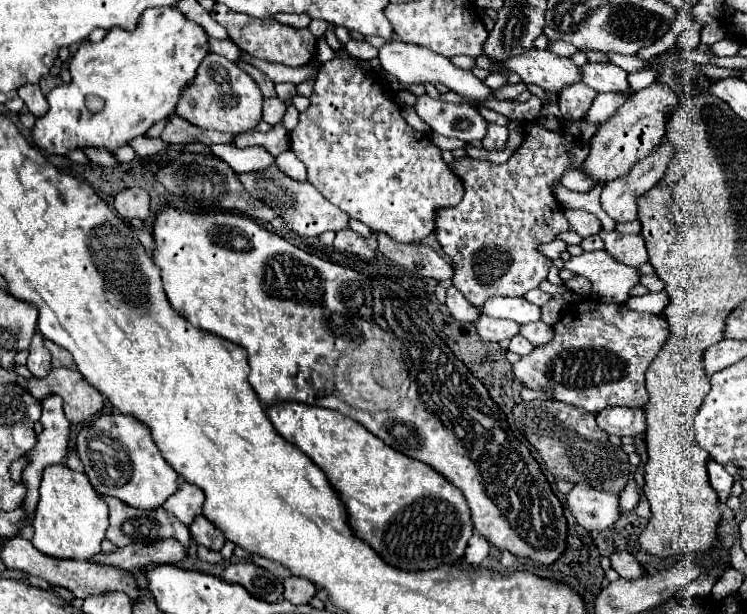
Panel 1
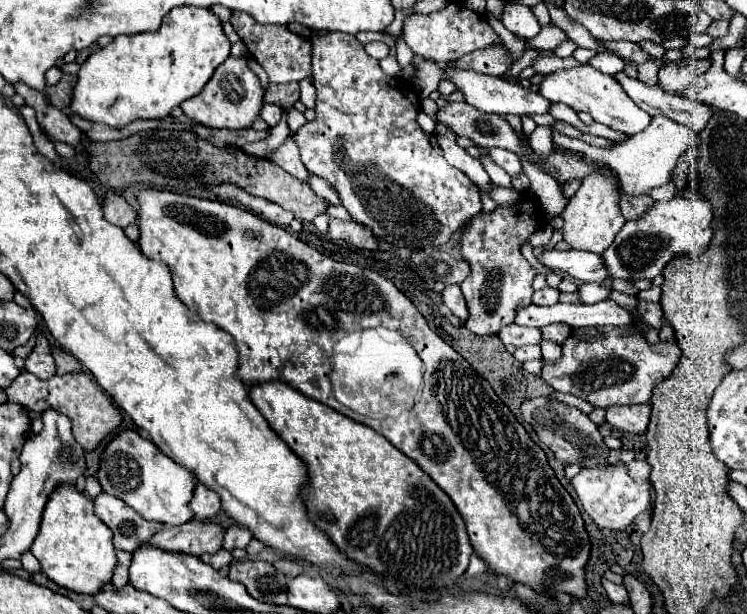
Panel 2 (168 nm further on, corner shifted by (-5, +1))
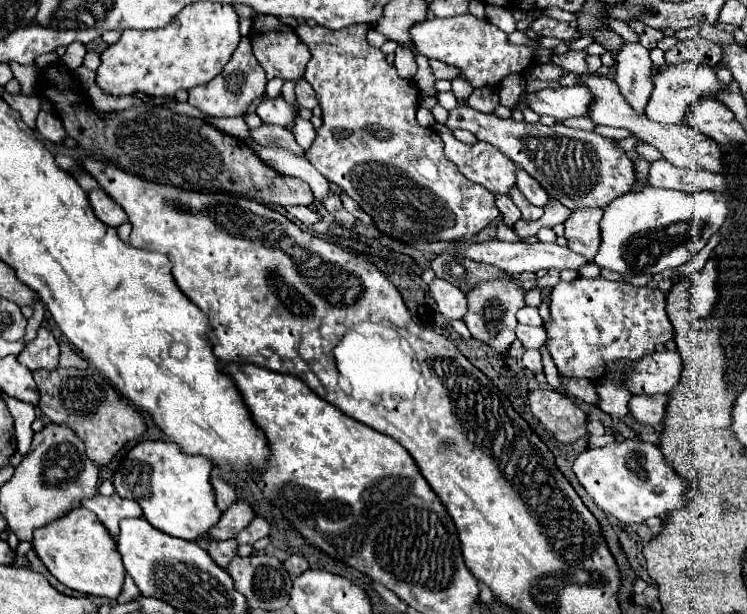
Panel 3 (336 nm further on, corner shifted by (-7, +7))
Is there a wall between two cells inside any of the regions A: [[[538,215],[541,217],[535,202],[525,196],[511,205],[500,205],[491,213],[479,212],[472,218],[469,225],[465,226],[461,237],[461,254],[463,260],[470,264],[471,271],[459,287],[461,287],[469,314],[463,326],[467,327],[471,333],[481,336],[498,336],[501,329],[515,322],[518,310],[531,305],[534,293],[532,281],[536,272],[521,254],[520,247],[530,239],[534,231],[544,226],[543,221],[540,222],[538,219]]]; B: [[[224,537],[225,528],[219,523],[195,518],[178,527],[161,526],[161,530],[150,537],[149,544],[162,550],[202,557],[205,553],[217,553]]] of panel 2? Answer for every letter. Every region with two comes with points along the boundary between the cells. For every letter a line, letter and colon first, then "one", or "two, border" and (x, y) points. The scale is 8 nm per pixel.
A: one
B: one

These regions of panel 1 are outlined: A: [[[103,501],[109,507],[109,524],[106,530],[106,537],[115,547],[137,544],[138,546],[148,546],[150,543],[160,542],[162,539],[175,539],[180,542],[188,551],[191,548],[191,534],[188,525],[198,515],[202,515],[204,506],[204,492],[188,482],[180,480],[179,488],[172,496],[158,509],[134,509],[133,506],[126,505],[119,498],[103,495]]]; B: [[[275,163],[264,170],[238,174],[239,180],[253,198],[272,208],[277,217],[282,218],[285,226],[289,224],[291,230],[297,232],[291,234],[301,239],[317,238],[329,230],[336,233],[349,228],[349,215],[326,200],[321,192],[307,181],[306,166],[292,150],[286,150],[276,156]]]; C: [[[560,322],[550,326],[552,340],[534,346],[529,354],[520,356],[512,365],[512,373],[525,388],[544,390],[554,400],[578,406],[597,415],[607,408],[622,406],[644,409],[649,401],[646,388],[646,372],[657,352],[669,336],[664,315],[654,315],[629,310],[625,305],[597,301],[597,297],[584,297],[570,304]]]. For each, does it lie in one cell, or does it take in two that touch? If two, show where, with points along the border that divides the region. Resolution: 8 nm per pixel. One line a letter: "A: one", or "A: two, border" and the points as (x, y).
A: two, border (161, 507), (174, 517), (187, 525)
B: two, border (275, 165), (294, 179), (306, 181)
C: one

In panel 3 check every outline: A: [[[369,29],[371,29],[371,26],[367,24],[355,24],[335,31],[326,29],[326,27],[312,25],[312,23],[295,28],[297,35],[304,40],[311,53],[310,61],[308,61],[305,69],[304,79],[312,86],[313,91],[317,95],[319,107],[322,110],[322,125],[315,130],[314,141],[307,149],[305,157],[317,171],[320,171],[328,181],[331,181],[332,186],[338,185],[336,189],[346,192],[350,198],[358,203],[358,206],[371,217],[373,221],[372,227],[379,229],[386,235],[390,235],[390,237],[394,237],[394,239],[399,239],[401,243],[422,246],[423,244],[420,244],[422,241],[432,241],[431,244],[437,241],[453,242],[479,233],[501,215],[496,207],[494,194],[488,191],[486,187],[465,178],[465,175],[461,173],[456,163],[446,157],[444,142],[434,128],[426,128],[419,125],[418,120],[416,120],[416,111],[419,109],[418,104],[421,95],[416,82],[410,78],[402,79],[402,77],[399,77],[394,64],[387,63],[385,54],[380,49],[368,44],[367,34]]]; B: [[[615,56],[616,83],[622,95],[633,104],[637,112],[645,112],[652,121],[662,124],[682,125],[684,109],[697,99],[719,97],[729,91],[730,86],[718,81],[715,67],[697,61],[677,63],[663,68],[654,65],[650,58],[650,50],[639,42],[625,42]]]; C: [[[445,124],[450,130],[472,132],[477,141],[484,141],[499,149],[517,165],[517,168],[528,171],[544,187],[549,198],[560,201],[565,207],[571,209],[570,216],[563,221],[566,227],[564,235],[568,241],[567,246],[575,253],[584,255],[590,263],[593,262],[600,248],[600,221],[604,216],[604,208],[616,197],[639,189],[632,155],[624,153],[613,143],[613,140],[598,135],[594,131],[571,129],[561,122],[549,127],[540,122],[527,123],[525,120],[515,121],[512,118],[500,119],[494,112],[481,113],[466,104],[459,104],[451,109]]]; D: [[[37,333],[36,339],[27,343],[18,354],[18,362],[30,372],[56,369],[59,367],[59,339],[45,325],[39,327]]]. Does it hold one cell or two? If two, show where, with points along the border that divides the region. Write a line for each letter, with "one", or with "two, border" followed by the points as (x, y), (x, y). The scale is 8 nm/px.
A: one
B: two, border (661, 68), (653, 78), (653, 87), (644, 107), (645, 111)
C: two, border (603, 209), (599, 206), (578, 206), (571, 210)
D: one

